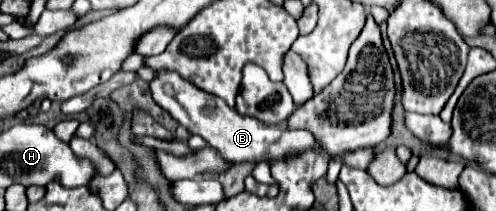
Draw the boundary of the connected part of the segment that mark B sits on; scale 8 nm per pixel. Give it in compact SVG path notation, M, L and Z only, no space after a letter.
M158 70L156 78L150 82L152 98L168 110L190 134L200 134L212 148L218 150L218 154L228 162L278 162L288 160L294 156L300 156L308 150L320 150L318 140L308 130L290 130L286 126L268 126L252 116L242 116L234 108L228 108L224 100L218 96L204 92L196 88L192 82L180 78L176 72Z

